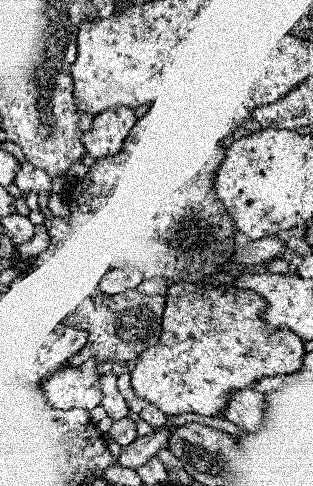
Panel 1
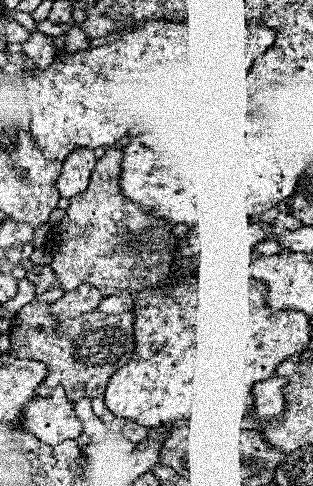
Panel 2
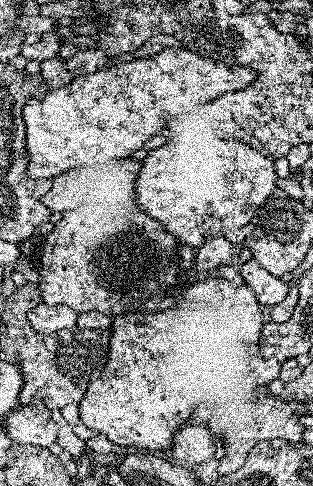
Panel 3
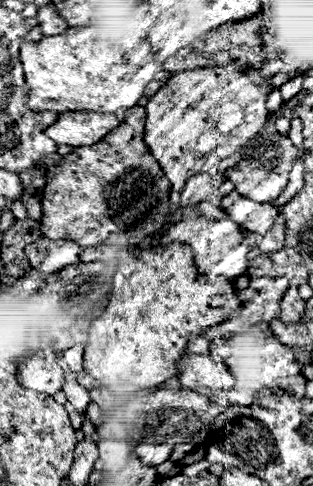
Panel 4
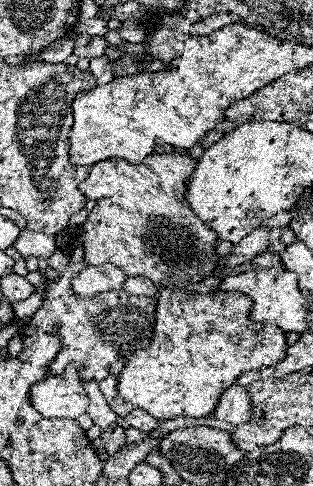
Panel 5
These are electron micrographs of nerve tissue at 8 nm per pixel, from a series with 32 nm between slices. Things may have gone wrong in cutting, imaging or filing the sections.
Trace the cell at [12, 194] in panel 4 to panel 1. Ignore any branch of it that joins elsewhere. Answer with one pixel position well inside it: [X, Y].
[30, 180]

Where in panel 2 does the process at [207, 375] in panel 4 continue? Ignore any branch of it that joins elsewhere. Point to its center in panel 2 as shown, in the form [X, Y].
[269, 395]

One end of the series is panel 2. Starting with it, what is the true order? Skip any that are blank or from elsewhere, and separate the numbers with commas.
2, 1, 5, 3, 4

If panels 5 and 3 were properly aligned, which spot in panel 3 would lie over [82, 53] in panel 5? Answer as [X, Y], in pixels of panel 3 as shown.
[29, 53]

